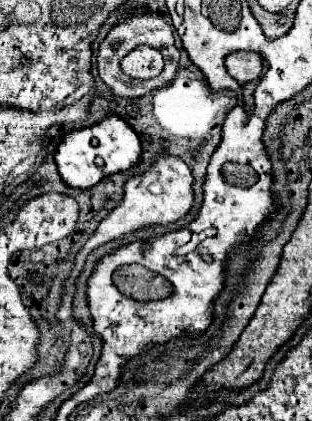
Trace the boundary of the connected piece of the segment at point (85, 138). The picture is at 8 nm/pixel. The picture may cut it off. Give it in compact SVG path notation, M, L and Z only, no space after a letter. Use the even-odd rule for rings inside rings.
M108 114L98 124L66 132L56 146L54 158L56 158L56 166L58 166L62 180L72 188L84 190L84 188L92 188L94 184L98 184L104 176L128 170L132 164L138 162L140 152L142 152L140 140L136 132L132 132L132 128L124 120L120 120L120 116ZM98 156L104 160L104 166L96 166L94 160Z

